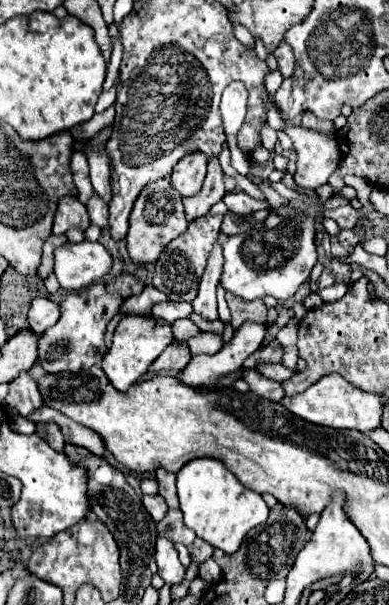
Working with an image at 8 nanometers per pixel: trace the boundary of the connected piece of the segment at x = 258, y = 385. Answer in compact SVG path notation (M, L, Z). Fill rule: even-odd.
M255 369L245 371L245 373L243 373L243 379L249 383L251 391L257 393L259 397L263 397L263 399L269 399L269 401L281 401L281 399L285 397L281 383L263 377L263 375L261 375L259 371L255 371Z

